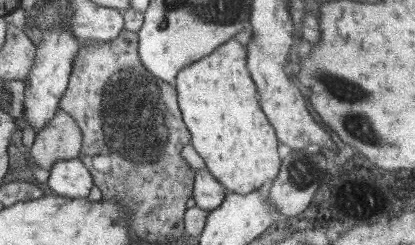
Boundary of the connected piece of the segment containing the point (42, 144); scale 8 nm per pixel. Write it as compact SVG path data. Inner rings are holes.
M59 108L47 127L36 131L31 155L43 170L50 171L61 160L79 158L83 149L83 129L70 113Z

